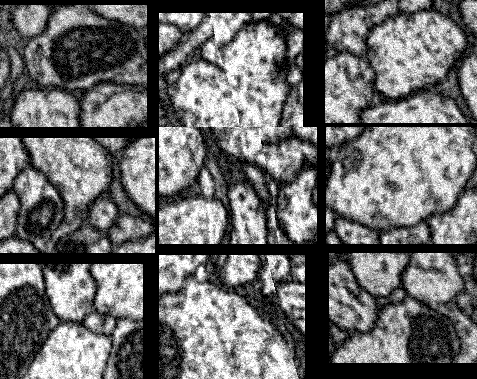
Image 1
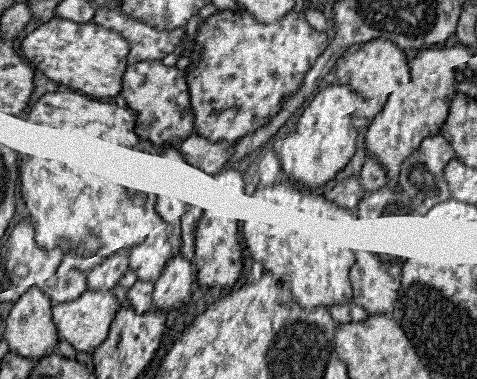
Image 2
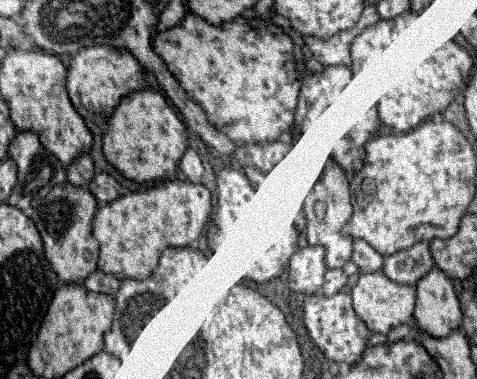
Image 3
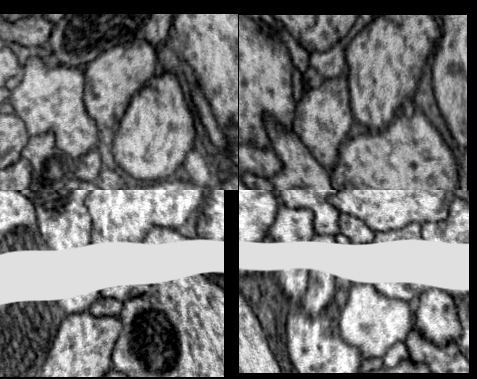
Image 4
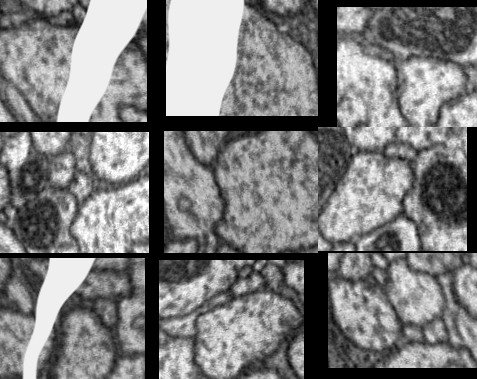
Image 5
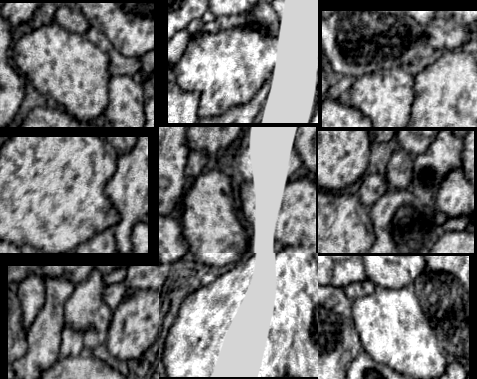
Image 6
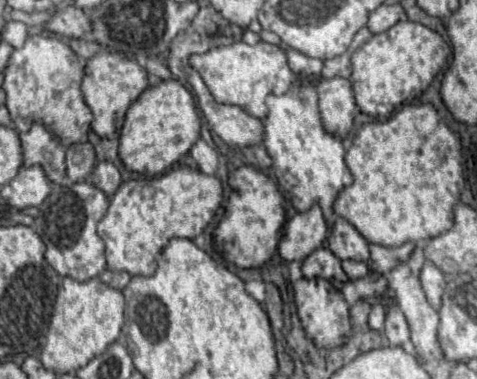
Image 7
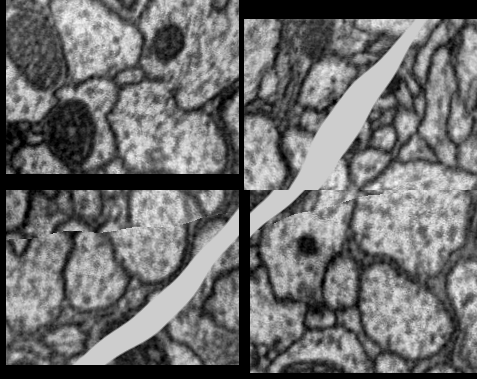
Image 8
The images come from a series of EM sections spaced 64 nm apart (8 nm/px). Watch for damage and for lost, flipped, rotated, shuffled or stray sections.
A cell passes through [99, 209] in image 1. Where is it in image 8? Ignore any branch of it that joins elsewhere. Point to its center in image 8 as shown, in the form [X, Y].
[87, 201]

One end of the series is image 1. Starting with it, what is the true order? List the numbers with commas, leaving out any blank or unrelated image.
1, 2, 3, 4, 5, 6, 7, 8

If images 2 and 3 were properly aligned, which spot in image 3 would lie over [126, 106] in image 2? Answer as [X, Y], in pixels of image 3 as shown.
[377, 137]

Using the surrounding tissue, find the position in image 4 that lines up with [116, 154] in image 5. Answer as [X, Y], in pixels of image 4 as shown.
[144, 148]

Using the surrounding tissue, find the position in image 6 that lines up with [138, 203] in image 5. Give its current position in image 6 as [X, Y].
[301, 211]

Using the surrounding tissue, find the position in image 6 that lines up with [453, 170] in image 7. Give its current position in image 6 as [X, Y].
[2, 177]

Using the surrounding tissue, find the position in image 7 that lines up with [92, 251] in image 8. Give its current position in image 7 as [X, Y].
[107, 112]

